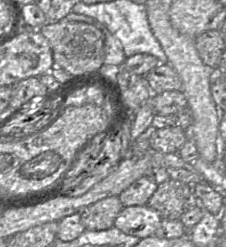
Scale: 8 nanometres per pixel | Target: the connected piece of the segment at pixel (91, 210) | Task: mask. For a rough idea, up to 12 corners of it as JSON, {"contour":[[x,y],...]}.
{"contour":[[110,196],[77,213],[87,231],[112,228],[123,208]]}

